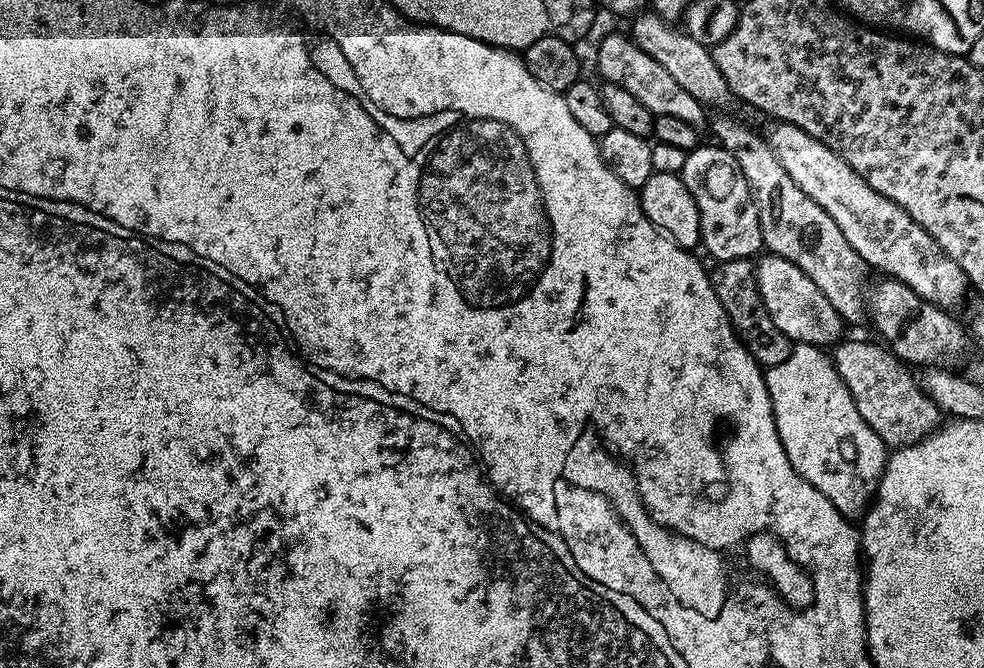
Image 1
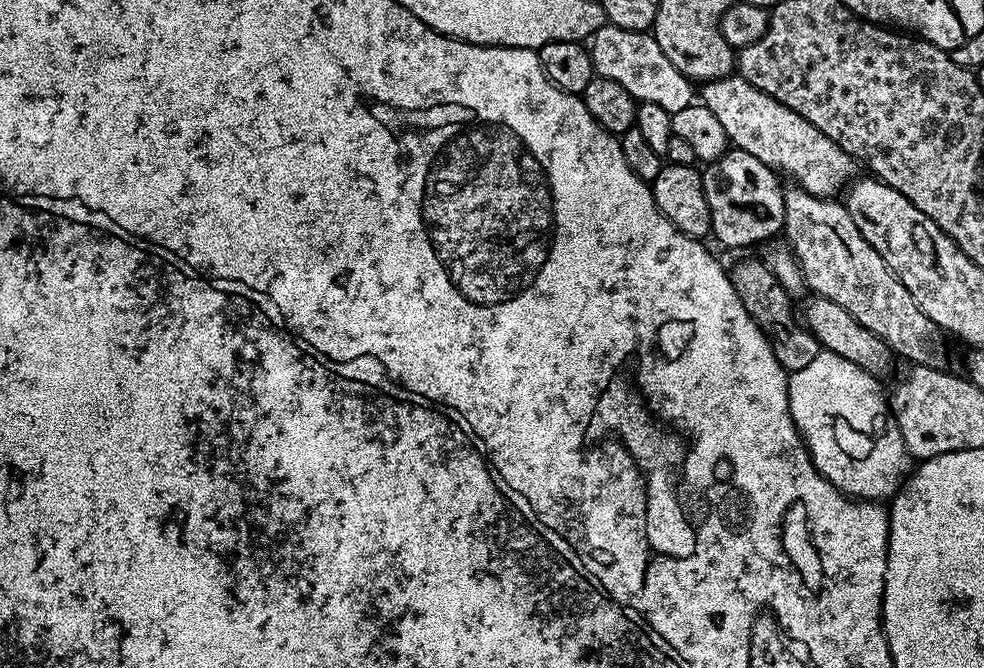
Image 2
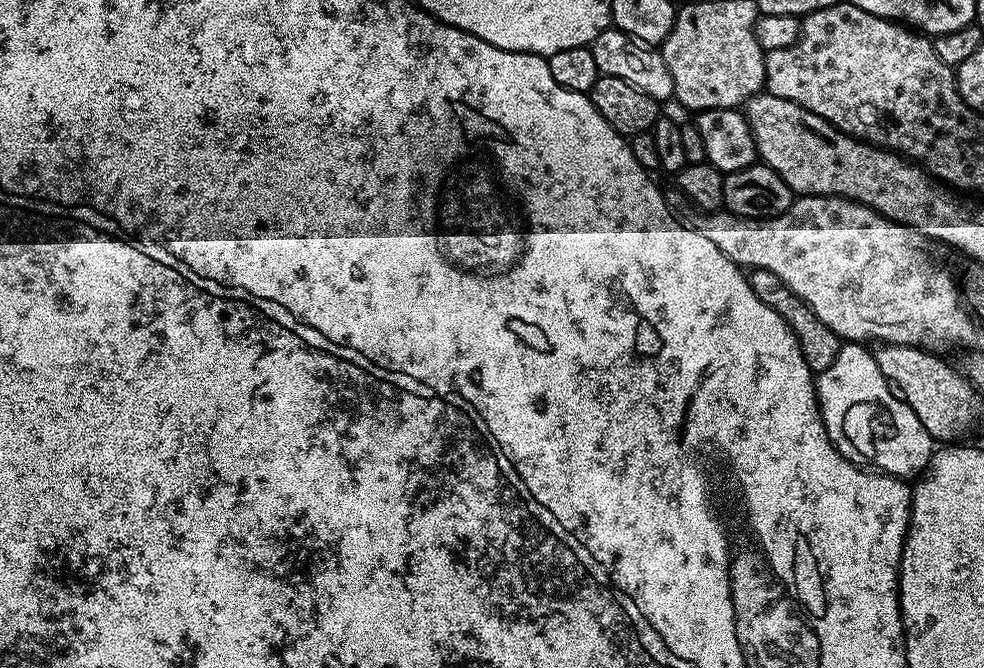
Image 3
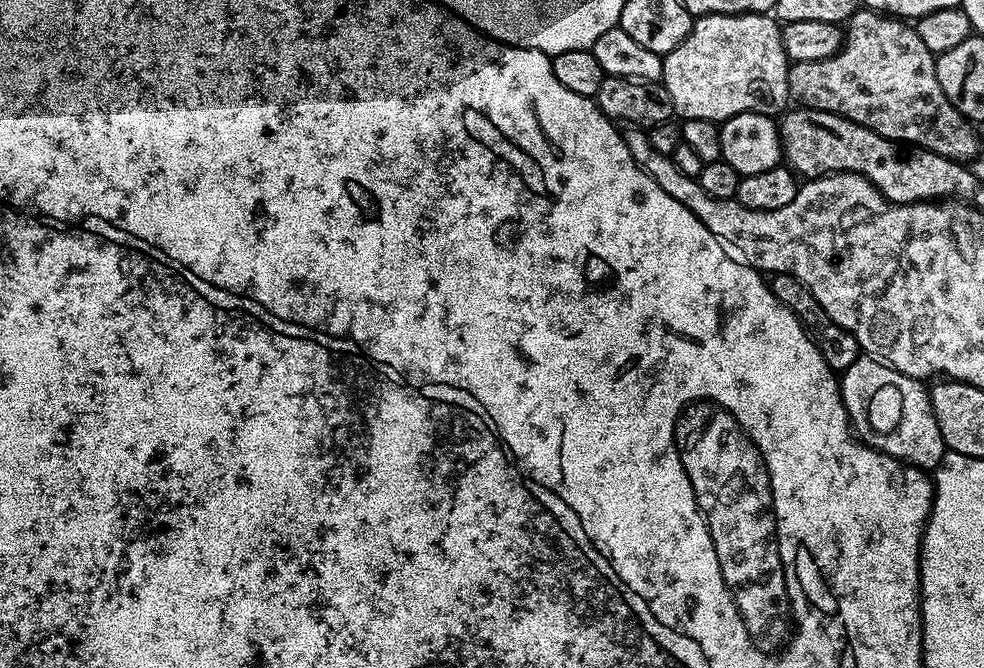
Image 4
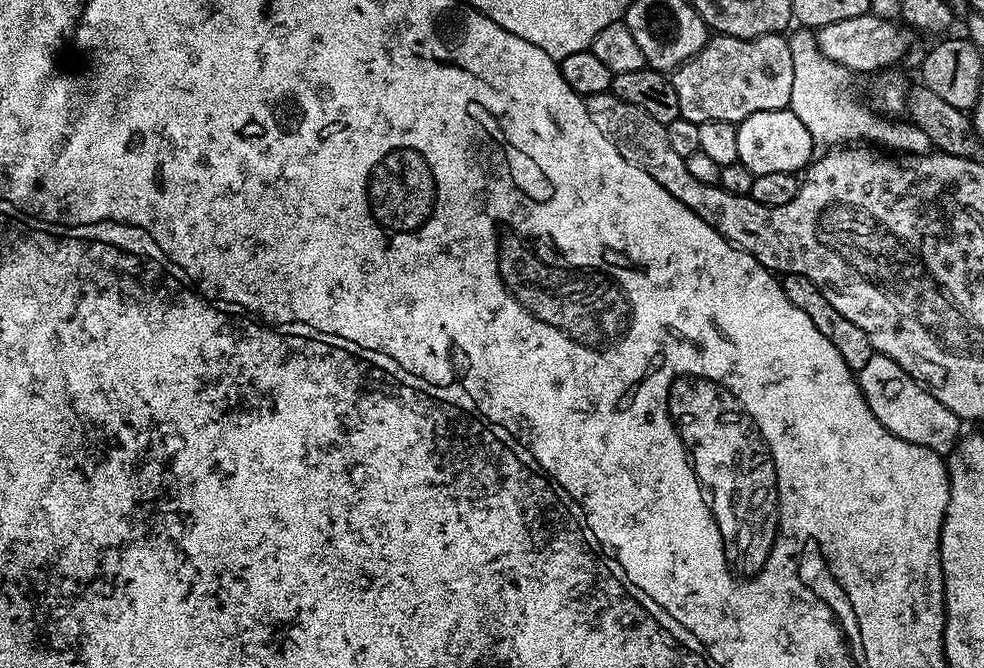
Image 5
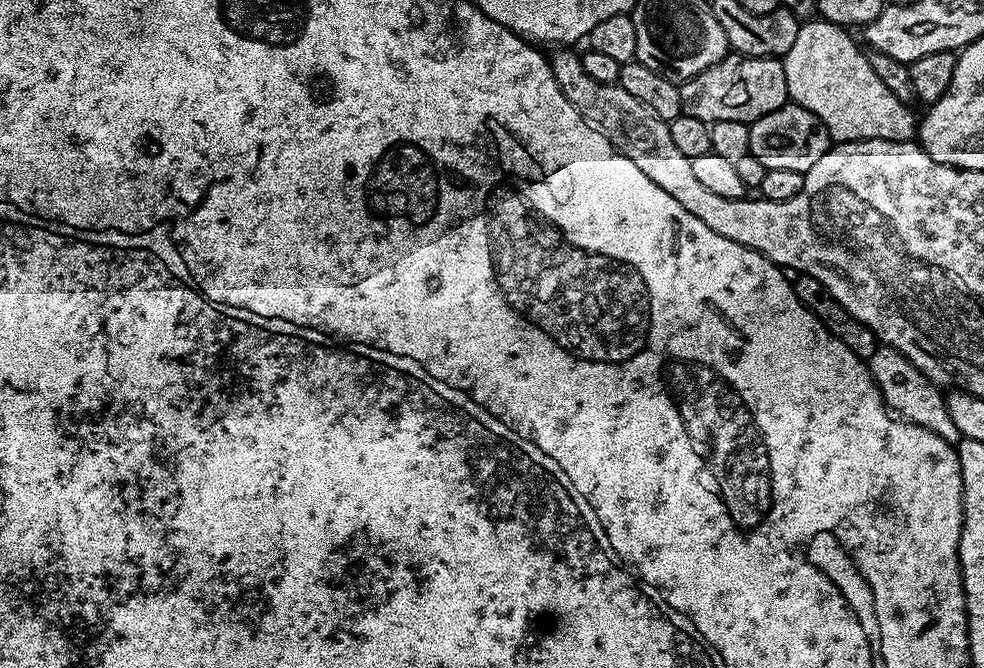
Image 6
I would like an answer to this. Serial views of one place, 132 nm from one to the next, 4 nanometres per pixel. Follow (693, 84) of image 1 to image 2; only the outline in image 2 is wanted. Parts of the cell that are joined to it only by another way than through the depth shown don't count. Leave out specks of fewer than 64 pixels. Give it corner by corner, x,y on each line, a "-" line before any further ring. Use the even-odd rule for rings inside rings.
733,74
723,76
721,80
707,81
703,88
702,102
714,113
714,118
718,118
722,130
726,130
729,145
746,150
746,154
754,154
754,158
761,160
767,168
771,168
785,177
788,175
792,179
789,181
795,182
810,195
825,198
835,197
837,195
835,192
843,193
853,177
857,175
856,161
850,154
846,154
846,150
842,150
837,144
830,142
830,138
826,138
826,134
822,134
822,130
818,130
818,126
810,126
810,122
806,122
806,118
802,118
802,114
794,114
794,110
790,110
790,106
782,106
782,102
770,98
770,94
762,94
762,90
758,90
758,86
750,86
750,82
746,82
740,75

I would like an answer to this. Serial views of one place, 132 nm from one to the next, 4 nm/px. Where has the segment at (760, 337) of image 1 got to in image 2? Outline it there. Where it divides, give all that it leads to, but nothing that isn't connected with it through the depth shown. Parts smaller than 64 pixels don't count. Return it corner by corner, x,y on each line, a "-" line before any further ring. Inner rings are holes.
748,256
730,268
730,275
738,298
742,298
742,306
746,306
750,318
754,318
757,326
768,336
778,362
788,373
803,370
810,362
814,362
814,358
818,358
822,351
820,343
798,319
797,309
796,312
792,309
793,297
780,285
778,278
768,269
763,259
755,260

